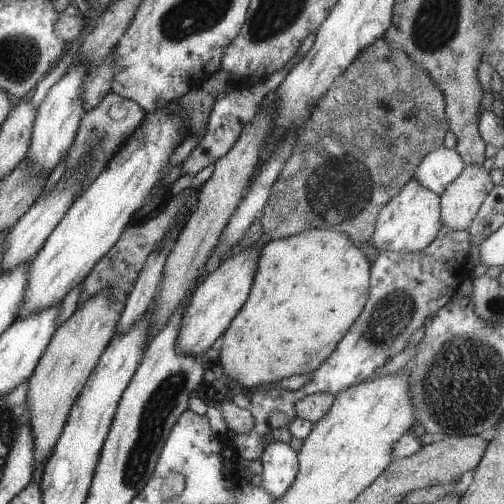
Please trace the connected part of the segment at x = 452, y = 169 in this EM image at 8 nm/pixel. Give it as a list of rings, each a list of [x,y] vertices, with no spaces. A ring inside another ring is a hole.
[[[438,146],[422,159],[414,177],[432,192],[441,195],[458,178],[465,165],[456,149]]]

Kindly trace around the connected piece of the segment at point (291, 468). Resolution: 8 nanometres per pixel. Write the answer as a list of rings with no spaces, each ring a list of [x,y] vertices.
[[[271,441],[261,456],[262,474],[261,486],[272,496],[273,500],[279,497],[296,478],[299,460],[290,443]]]

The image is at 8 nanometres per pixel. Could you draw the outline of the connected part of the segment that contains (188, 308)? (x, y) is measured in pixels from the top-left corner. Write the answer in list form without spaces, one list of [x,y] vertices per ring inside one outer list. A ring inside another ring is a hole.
[[[244,248],[221,261],[218,268],[206,274],[187,302],[181,318],[176,340],[177,352],[199,358],[222,336],[232,319],[238,314],[248,295],[257,269],[260,249]]]

